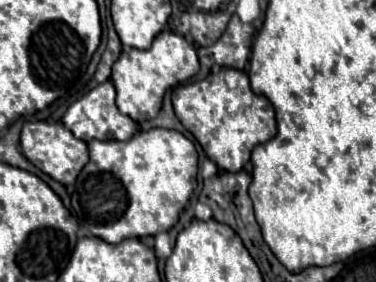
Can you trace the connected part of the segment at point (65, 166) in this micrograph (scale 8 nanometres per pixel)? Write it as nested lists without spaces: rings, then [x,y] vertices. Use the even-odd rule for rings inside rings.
[[[39,120],[36,122],[25,122],[21,130],[21,150],[29,162],[33,162],[41,172],[49,174],[53,180],[61,184],[73,184],[81,168],[89,162],[87,144],[79,138],[75,138],[61,122],[47,122]]]

